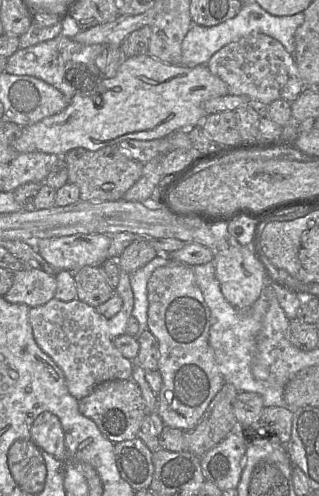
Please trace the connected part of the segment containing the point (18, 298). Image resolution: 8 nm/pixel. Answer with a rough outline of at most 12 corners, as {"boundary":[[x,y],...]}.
{"boundary":[[24,266],[3,297],[32,308],[55,298],[55,273]]}

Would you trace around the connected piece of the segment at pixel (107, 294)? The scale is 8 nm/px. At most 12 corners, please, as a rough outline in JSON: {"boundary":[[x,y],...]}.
{"boundary":[[101,266],[73,272],[77,298],[97,308],[115,293]]}

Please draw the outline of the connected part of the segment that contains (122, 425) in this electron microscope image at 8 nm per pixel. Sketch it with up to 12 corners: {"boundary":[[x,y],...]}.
{"boundary":[[132,379],[108,380],[79,411],[114,444],[136,438],[148,416]]}

